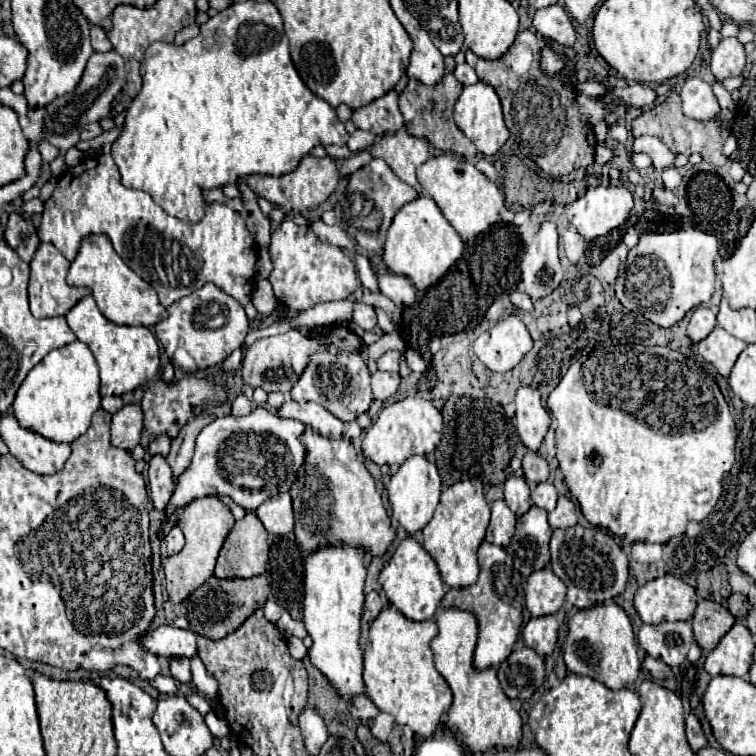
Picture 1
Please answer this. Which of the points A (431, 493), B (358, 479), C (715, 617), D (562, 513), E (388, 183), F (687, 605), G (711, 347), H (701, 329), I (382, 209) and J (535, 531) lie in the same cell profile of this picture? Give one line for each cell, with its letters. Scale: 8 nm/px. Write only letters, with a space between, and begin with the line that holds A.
A
B
C
D
E I
F
G
H
J

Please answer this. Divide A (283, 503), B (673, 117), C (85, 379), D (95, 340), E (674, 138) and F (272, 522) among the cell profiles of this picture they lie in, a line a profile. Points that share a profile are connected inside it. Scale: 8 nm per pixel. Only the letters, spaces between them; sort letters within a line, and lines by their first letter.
A F
B E
C
D

